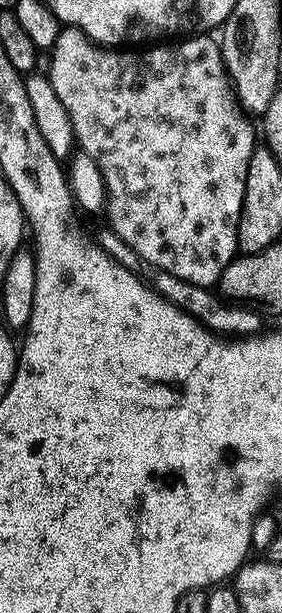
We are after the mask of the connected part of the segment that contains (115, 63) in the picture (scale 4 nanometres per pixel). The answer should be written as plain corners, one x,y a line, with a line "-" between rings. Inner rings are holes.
65,26
52,46
47,75
51,86
55,86
55,98
63,102
63,110
67,110
71,118
76,147
91,158
95,158
103,174
103,182
109,195
108,227
112,228
115,234
119,234
119,238
123,238
123,242
127,242
131,250
135,250
138,261
145,263
146,260
150,269
167,270
167,274
175,274
175,278
183,278
195,286
213,288
220,281
225,267
239,252
237,227
247,182
247,166
251,162
251,154
255,147
253,128
245,121
248,119
239,113
235,105
235,95
225,71
220,43
212,35
194,34
180,42
161,42
144,50
112,50
110,47
94,44
87,34
83,34
77,28

